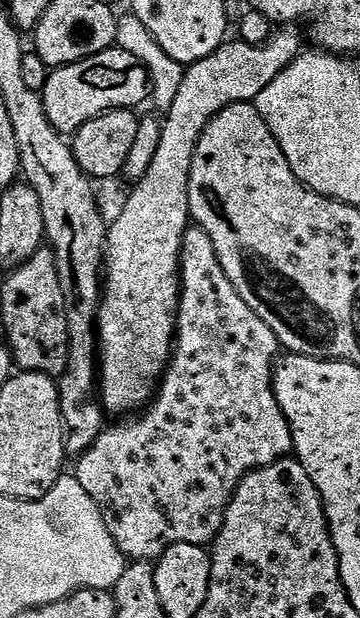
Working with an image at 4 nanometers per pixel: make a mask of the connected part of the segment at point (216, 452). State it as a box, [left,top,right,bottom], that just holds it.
[76,225,293,561]

